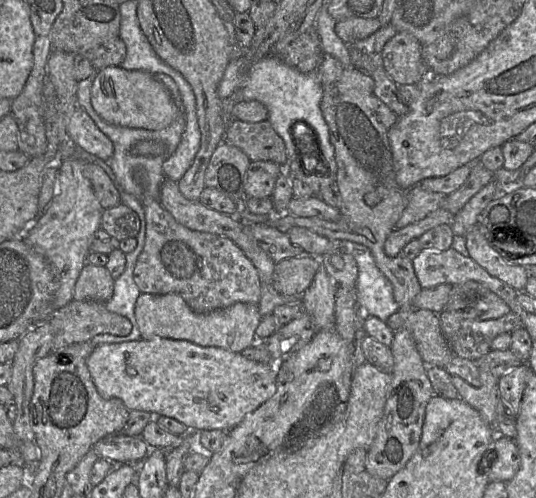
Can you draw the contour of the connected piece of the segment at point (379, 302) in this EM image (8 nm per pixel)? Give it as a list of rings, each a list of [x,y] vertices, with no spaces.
[[[349,240],[334,242],[356,261],[357,301],[362,314],[376,316],[386,323],[399,310],[399,305],[394,299],[392,284],[377,267],[371,251],[366,246]]]

